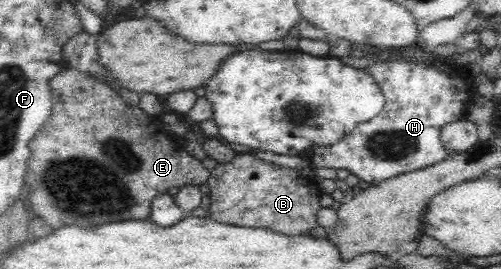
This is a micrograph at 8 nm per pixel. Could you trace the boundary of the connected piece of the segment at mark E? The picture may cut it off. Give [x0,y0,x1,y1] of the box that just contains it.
[25,67,210,229]

